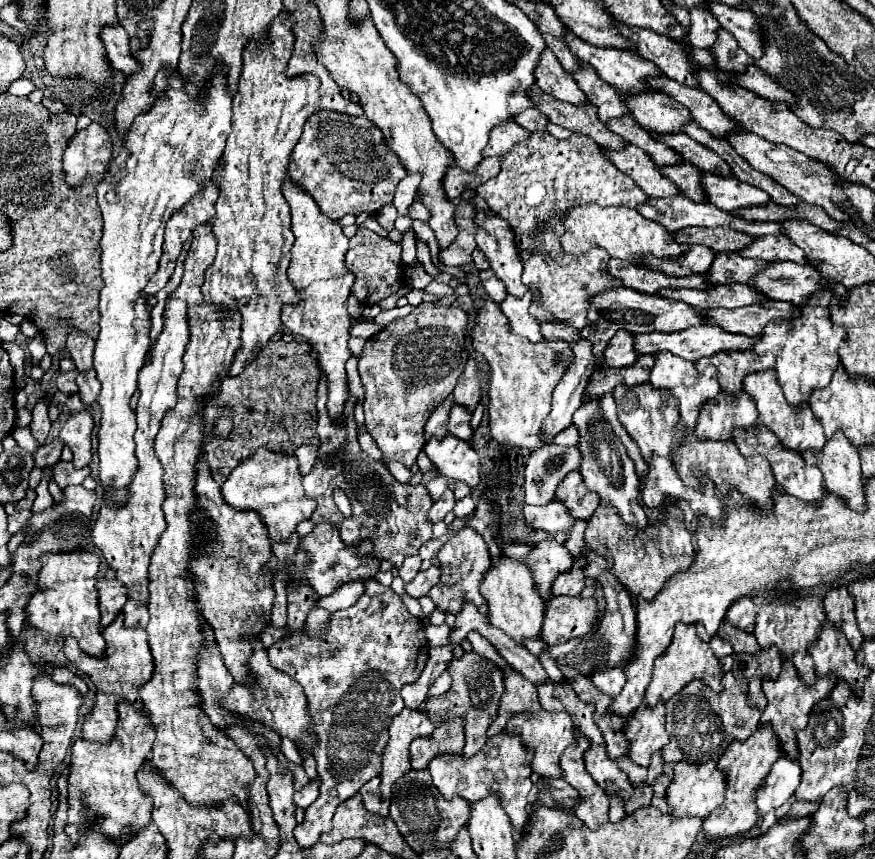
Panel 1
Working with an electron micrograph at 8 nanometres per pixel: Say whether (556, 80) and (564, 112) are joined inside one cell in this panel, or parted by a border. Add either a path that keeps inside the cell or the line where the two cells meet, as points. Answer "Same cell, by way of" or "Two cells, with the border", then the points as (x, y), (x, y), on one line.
Two cells, with the border (535, 84), (544, 93), (548, 93), (548, 95), (552, 95), (552, 97), (560, 101), (571, 104), (584, 104), (587, 102)

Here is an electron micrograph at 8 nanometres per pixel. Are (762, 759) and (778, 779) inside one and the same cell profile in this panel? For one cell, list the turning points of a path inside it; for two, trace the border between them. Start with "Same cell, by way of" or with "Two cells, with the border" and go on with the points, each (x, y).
Two cells, with the border (759, 816), (758, 808), (756, 805), (756, 793), (762, 786), (764, 779), (771, 773), (773, 764), (780, 757), (783, 756)

